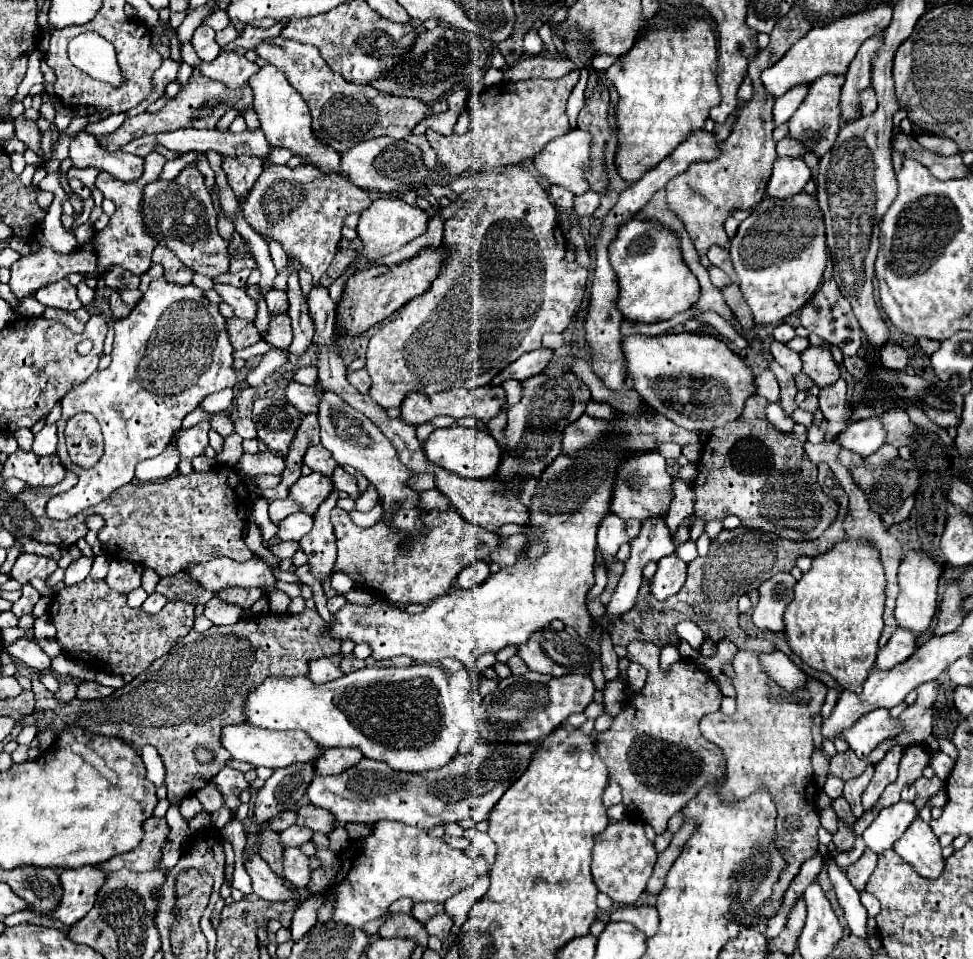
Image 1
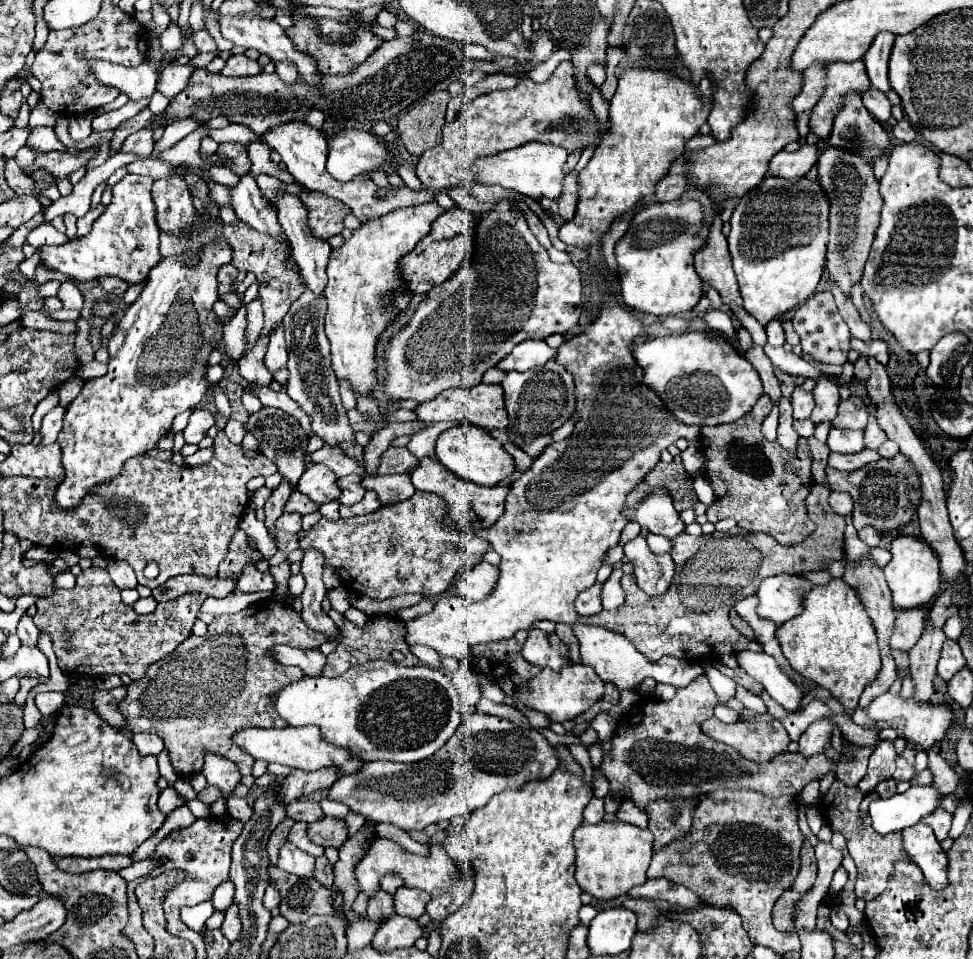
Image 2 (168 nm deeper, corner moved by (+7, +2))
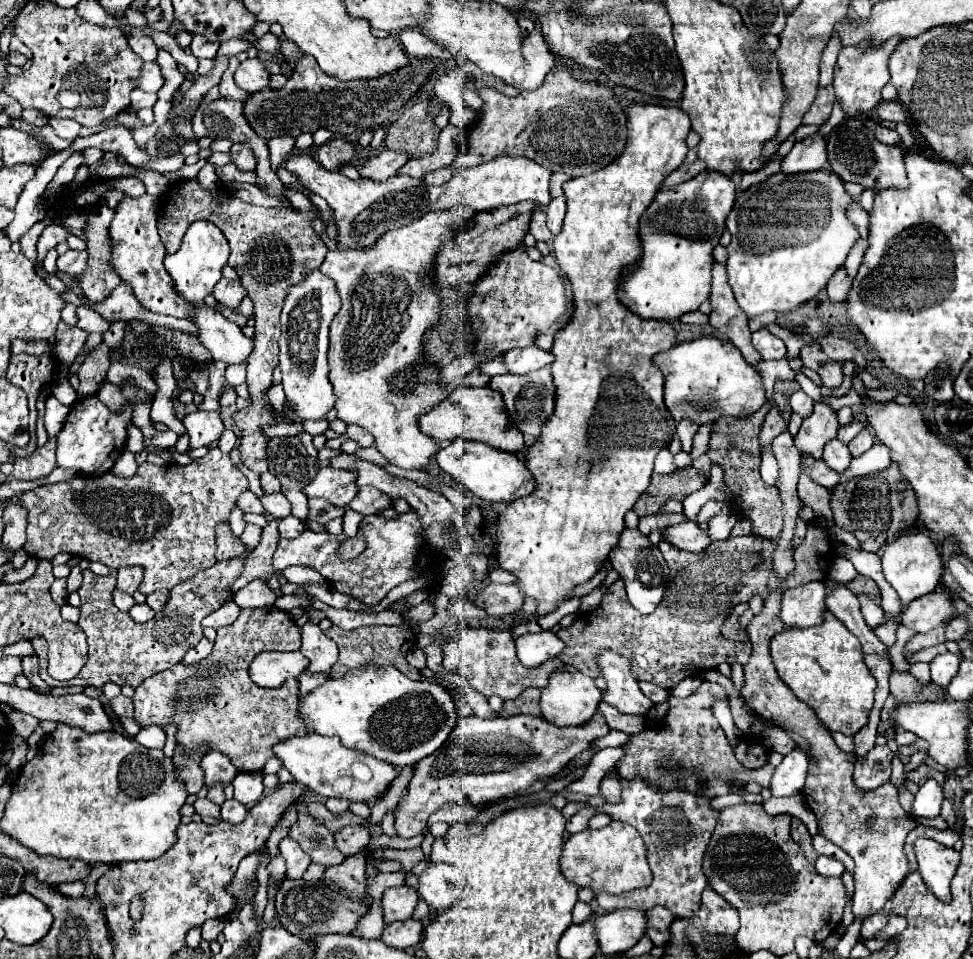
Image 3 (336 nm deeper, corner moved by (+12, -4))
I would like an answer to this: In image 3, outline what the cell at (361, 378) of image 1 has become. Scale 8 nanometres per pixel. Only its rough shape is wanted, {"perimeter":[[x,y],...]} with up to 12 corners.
{"perimeter":[[348,426],[348,438],[362,448],[374,444],[372,434],[364,428]]}

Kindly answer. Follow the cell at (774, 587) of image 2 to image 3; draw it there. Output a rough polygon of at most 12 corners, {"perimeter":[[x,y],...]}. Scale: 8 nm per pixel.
{"perimeter":[[824,582],[788,588],[786,628],[818,626],[826,612]]}

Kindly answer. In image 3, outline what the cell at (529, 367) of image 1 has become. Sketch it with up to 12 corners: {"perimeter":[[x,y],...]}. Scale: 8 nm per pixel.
{"perimeter":[[538,346],[504,354],[512,374],[528,374],[552,364],[552,352]]}

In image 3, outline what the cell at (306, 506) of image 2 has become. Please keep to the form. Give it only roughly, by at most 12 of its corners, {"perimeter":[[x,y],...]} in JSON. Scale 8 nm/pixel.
{"perimeter":[[310,498],[308,522],[326,524],[344,516],[344,508],[326,506],[322,498]]}

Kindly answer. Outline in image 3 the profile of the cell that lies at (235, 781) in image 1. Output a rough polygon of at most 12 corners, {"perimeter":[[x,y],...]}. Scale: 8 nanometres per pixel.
{"perimeter":[[220,752],[204,754],[206,786],[228,784],[238,774]]}

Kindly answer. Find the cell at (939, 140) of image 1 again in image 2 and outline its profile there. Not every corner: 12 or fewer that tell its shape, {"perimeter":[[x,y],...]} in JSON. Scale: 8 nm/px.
{"perimeter":[[907,120],[893,126],[897,142],[913,142],[917,138],[913,126]]}

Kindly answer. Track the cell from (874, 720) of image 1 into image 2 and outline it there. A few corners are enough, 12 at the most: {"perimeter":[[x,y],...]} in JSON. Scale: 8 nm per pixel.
{"perimeter":[[899,694],[877,696],[871,722],[903,720],[909,744],[941,742],[951,708],[919,704]]}

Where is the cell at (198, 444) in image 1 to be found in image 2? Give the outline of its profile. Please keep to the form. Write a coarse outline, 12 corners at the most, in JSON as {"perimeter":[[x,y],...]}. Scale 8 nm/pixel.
{"perimeter":[[197,408],[183,430],[187,444],[199,444],[215,424],[209,410]]}

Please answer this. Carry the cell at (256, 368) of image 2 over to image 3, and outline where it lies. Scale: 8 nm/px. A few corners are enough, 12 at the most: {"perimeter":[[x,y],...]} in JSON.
{"perimeter":[[282,386],[268,390],[270,404],[274,406],[278,421],[289,423],[284,415]]}

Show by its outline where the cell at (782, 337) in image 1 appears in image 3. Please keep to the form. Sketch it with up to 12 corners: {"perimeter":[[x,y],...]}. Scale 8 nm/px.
{"perimeter":[[766,328],[752,334],[764,360],[786,358],[786,344]]}

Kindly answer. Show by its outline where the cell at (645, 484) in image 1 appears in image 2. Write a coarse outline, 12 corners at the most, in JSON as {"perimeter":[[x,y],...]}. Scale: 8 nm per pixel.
{"perimeter":[[667,490],[645,494],[623,516],[653,534],[685,530]]}

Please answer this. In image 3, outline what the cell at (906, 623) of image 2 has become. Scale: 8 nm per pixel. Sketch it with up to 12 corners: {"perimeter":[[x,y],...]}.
{"perimeter":[[948,594],[908,604],[902,624],[928,632],[956,618]]}

